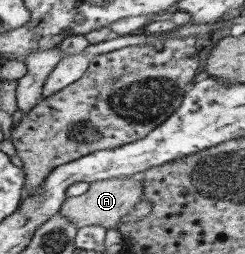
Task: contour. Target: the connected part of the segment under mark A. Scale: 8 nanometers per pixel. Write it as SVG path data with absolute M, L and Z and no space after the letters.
M137 174L132 176L123 176L123 178L111 178L109 180L99 180L89 183L89 188L81 196L66 198L57 216L65 218L77 229L89 224L103 226L105 231L115 229L119 219L133 209L135 203L143 195L143 182Z

